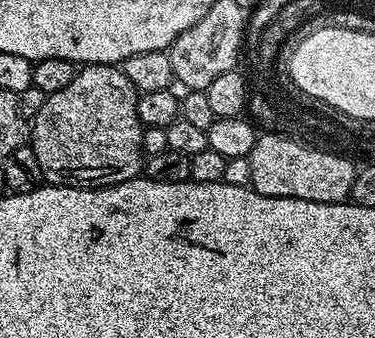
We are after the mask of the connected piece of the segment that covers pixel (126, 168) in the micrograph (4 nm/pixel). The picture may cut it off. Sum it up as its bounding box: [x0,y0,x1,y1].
[31,64,143,189]

